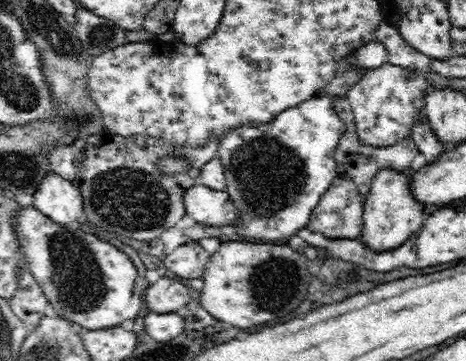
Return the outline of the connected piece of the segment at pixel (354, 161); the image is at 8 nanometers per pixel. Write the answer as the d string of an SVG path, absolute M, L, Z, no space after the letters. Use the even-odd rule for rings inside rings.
M335 96L333 98L333 108L345 126L345 130L343 130L341 138L339 138L339 144L335 153L338 176L352 180L357 185L357 190L362 200L368 194L372 180L379 170L383 170L383 168L394 168L397 172L403 172L403 170L411 168L411 163L415 160L415 156L420 153L420 150L410 136L386 147L374 147L363 144L361 143L361 139L359 139L359 135L357 135L352 106L346 98Z

